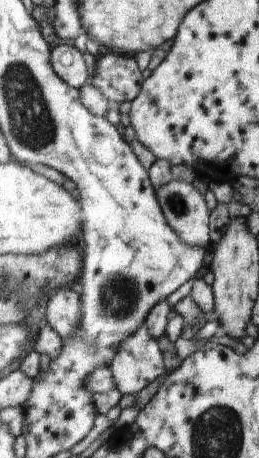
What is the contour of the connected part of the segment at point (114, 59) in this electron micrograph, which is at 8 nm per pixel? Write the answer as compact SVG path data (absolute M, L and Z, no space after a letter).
M116 53L103 56L97 64L93 83L113 103L133 102L141 95L144 74L133 55Z

